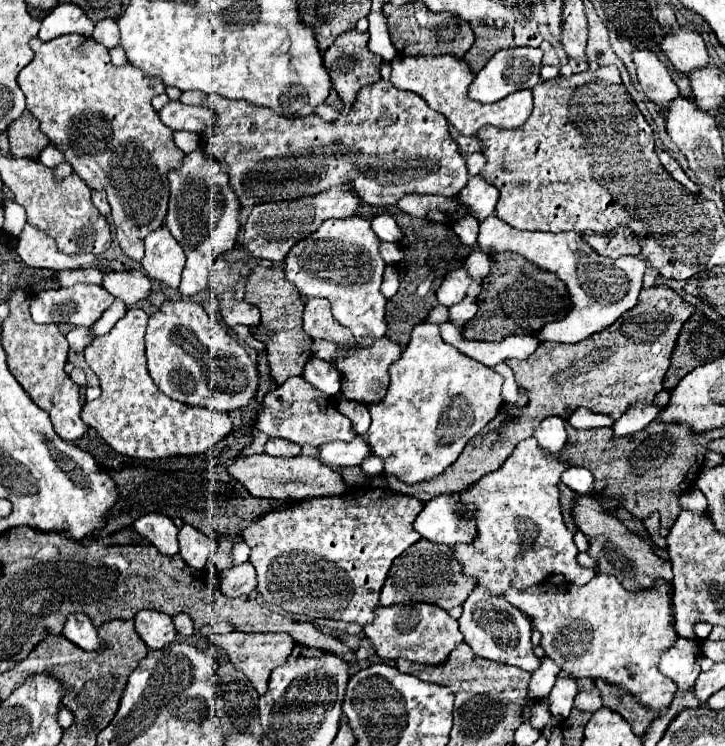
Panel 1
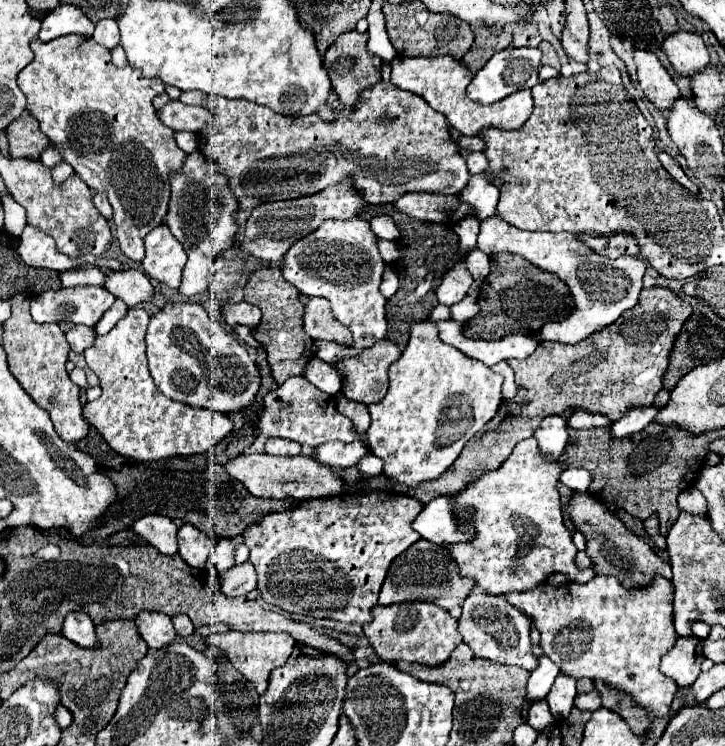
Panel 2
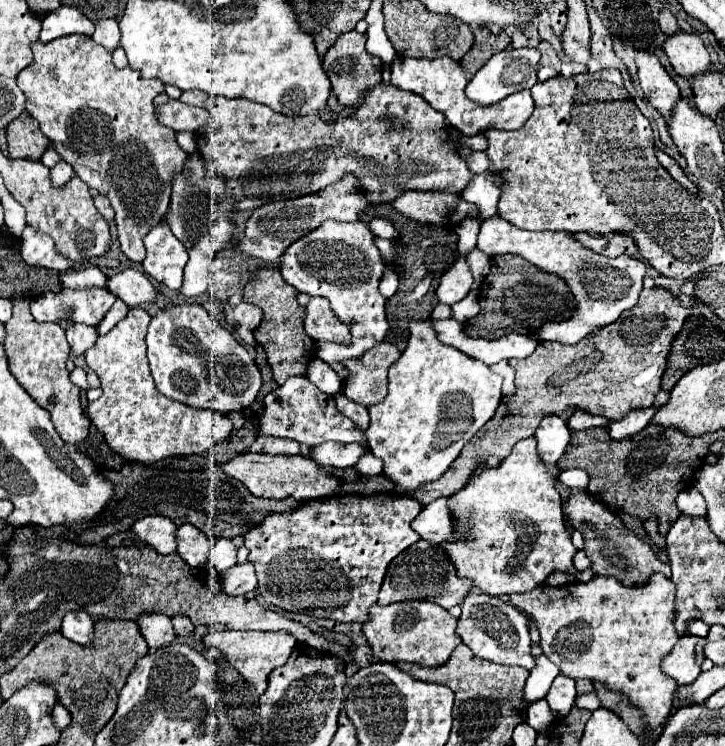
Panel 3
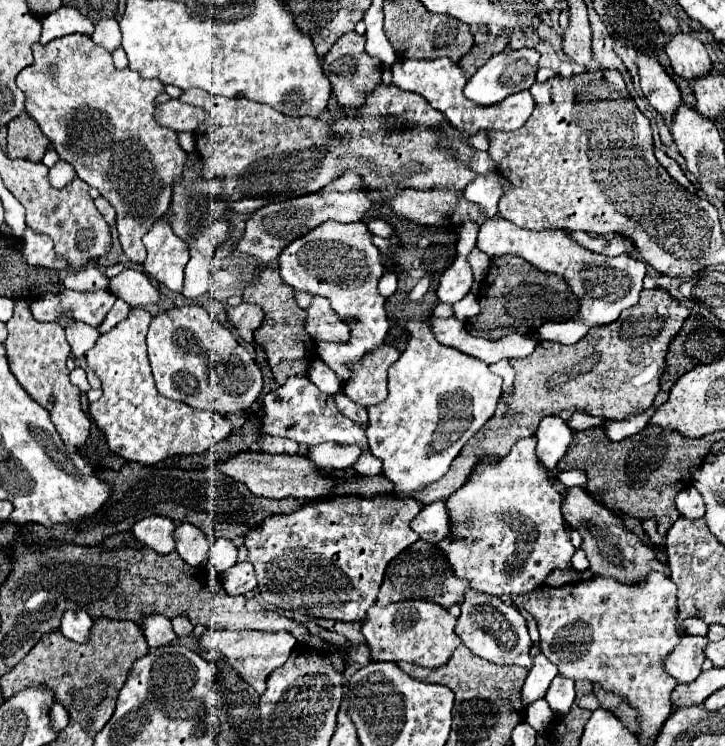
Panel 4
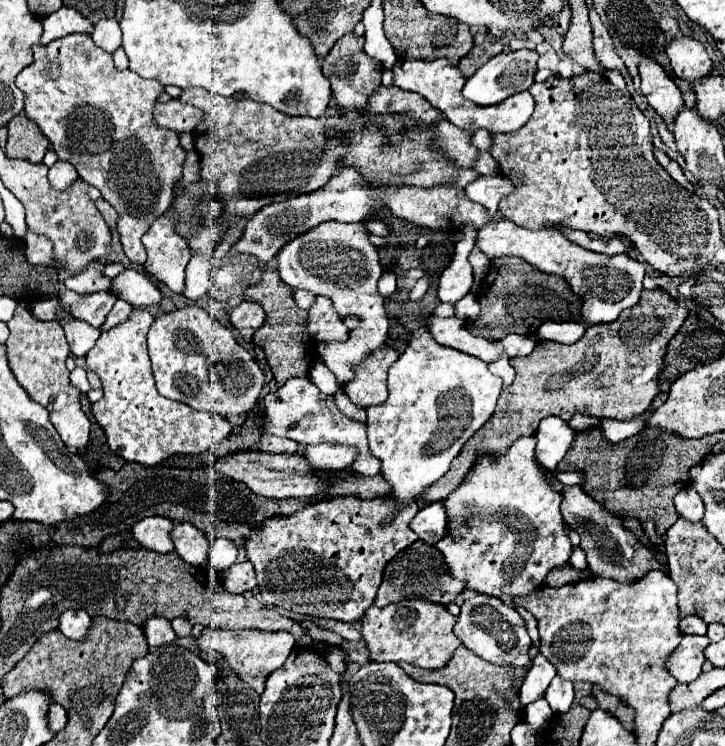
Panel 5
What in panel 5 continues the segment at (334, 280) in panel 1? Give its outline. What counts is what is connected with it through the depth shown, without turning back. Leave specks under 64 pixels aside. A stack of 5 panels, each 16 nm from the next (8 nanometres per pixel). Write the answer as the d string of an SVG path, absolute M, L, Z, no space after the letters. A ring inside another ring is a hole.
M336 220L322 222L284 244L274 260L276 272L280 272L280 278L292 288L304 288L312 294L328 296L340 316L354 314L362 318L362 328L352 330L346 342L318 342L318 354L322 356L322 362L334 372L340 388L346 386L356 376L356 368L364 364L372 352L384 348L388 340L388 316L384 312L384 298L376 290L382 268L378 262L376 246L368 240L364 224L342 224Z

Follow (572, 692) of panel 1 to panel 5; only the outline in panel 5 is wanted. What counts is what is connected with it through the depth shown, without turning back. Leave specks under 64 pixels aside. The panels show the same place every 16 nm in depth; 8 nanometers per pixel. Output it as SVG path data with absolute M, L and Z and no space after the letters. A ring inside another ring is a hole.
M554 676L544 698L548 700L550 708L554 712L568 712L572 700L574 700L574 690L572 690L572 682L562 680L560 676Z

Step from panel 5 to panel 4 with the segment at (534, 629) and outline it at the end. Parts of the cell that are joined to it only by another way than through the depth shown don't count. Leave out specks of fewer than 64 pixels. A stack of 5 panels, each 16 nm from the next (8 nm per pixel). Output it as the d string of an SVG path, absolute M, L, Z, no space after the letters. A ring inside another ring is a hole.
M518 608L518 612L526 619L528 632L531 637L531 640L534 644L540 641L540 636L537 628L537 624L533 616L528 613L526 610L522 610L522 608Z

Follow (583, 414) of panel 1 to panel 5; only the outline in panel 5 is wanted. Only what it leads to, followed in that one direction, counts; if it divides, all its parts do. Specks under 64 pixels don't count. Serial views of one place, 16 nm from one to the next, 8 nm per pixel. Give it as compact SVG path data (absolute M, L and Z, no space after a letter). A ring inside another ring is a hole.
M577 413L572 417L572 420L570 420L568 424L572 429L580 432L580 430L586 430L586 428L590 428L590 426L596 426L596 424L598 424L598 418L582 416L582 414Z

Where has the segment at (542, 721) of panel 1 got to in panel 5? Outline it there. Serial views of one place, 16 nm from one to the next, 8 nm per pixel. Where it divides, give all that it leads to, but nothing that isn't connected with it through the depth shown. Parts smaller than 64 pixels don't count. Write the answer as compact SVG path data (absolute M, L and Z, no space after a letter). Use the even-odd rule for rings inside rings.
M538 698L536 702L524 708L524 722L528 722L534 730L542 730L550 718L552 718L552 710L544 698Z

